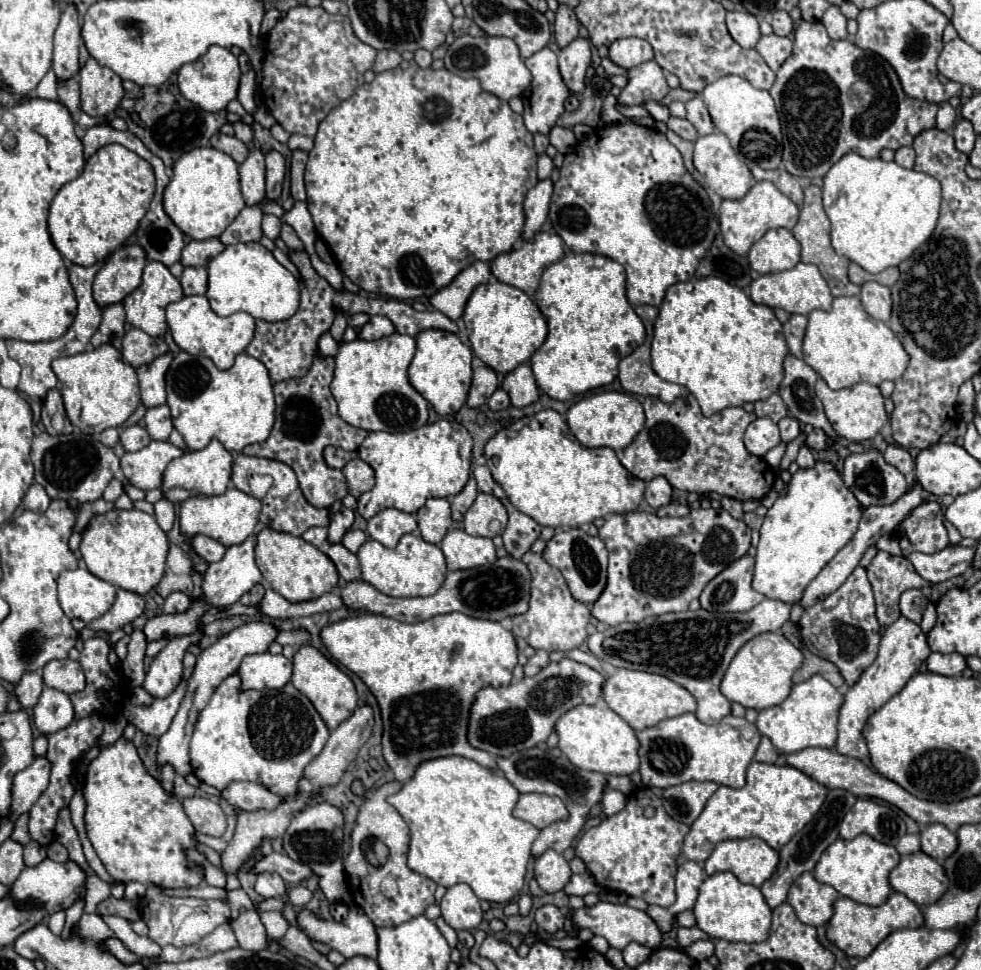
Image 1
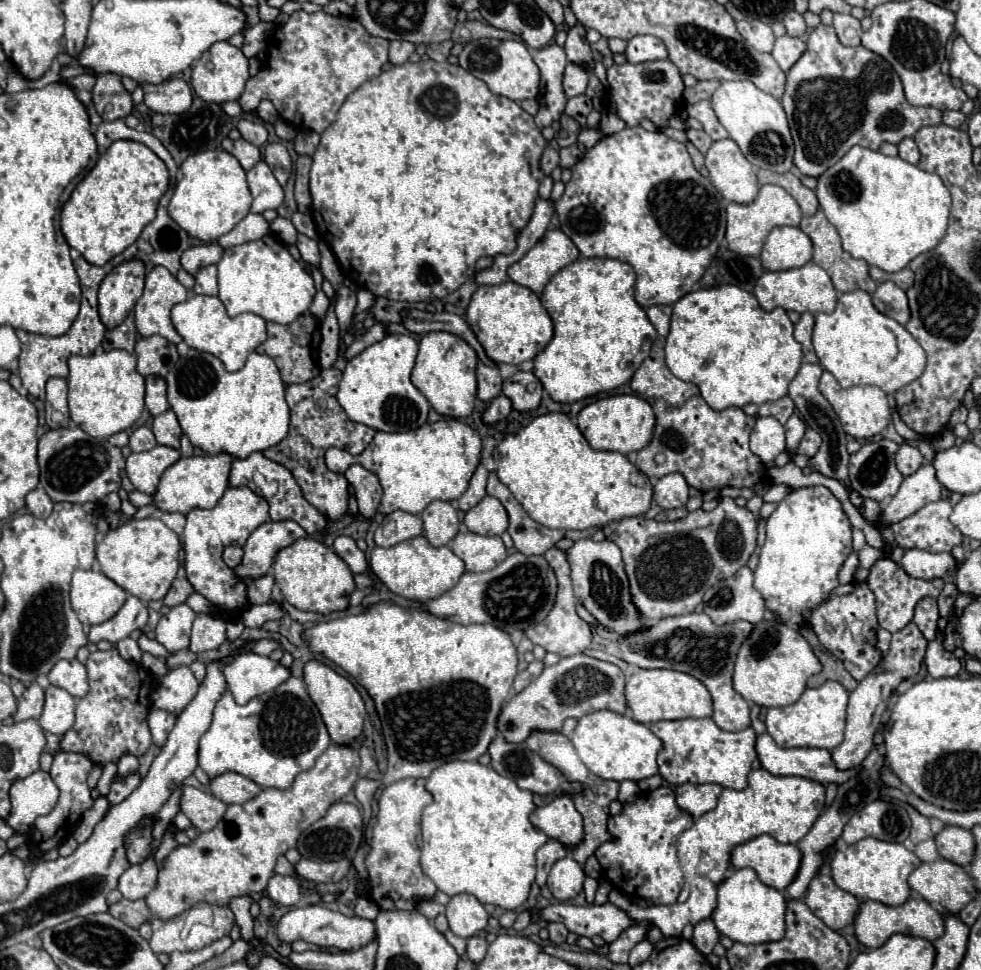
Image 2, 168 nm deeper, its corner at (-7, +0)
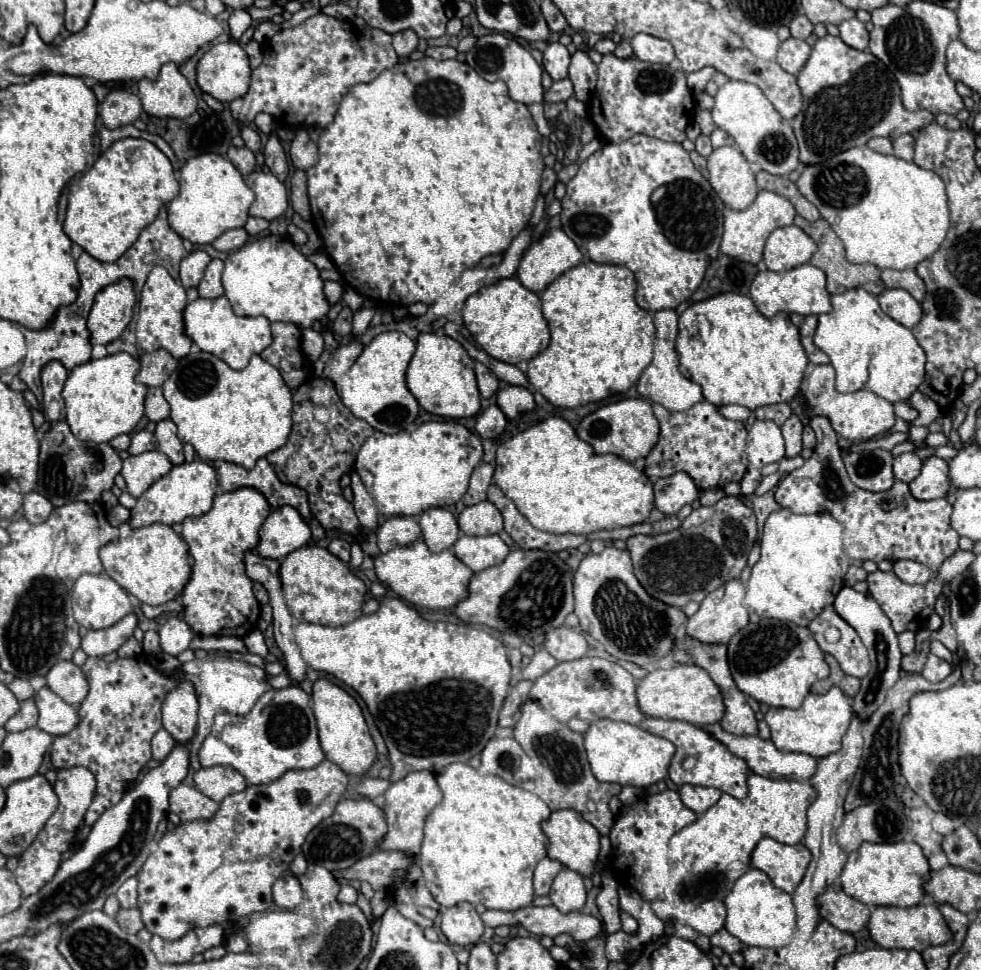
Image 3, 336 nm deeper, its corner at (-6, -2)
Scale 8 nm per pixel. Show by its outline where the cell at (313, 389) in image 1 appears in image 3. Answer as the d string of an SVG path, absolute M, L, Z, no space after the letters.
M311 377L293 393L293 429L287 443L269 453L267 461L283 483L291 483L307 491L311 513L325 529L341 529L345 533L359 535L359 521L353 505L345 501L341 493L339 479L353 471L355 455L371 433L373 429L365 421L353 417L341 403L331 379Z

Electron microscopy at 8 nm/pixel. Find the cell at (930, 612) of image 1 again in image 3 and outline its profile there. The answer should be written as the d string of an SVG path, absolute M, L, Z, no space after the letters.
M929 653L927 663L925 663L921 675L923 675L927 681L931 681L931 683L939 683L939 681L943 681L949 673L951 673L951 665L949 665L945 659L939 659L937 655Z

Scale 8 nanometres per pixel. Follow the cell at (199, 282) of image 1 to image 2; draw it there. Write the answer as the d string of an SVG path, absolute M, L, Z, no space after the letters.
M208 265L208 267L204 267L204 269L196 275L194 293L198 293L198 295L218 295L216 265Z

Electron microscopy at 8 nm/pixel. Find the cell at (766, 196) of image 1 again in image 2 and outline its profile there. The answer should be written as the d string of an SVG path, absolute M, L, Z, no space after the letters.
M762 185L758 197L752 203L748 203L748 205L730 203L726 207L726 215L728 215L728 227L726 227L728 249L732 249L734 253L740 253L744 257L758 257L768 233L774 227L778 227L778 225L798 227L798 223L802 219L798 203L792 199L790 193L786 193L778 185Z

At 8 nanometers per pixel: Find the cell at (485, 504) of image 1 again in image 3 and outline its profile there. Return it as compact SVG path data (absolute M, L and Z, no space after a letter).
M491 501L465 507L457 517L459 529L467 535L495 535L503 531L503 517Z

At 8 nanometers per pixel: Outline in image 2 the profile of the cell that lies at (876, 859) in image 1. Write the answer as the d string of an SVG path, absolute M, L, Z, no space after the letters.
M866 837L854 845L840 847L830 859L830 871L834 883L852 893L860 901L880 901L884 905L902 905L910 897L908 877L922 861L908 851L902 843L888 843L874 837Z

